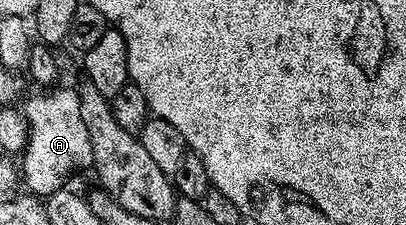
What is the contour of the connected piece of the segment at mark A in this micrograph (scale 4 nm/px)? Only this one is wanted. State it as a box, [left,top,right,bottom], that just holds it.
[20,89,93,198]

